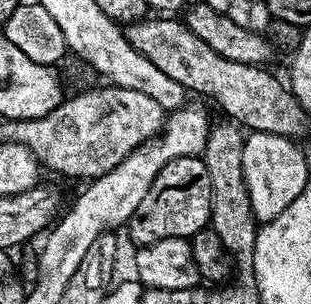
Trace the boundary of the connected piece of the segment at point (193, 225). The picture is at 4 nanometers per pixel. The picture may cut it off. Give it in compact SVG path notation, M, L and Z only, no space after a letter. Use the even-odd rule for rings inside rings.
M189 155L168 161L168 165L156 173L156 181L152 181L148 193L144 193L144 201L136 205L136 213L132 213L128 230L133 246L147 247L168 237L189 240L209 224L212 199L212 179L208 177L202 157Z

